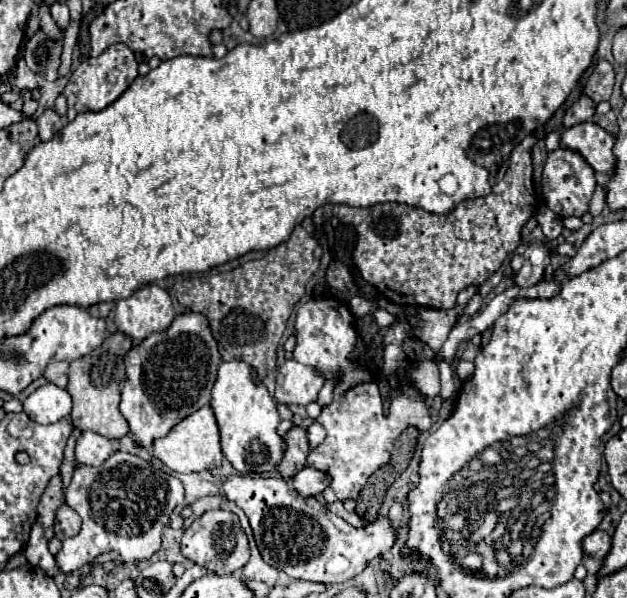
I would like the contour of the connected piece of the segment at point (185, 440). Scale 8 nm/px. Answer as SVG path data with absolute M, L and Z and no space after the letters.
M203 407L191 415L187 415L183 421L179 421L165 437L153 441L155 457L165 463L169 469L177 473L197 473L197 471L211 471L221 465L223 453L219 447L219 427L215 421L215 415L211 407Z

